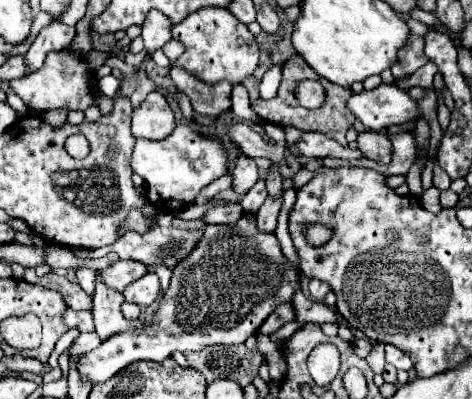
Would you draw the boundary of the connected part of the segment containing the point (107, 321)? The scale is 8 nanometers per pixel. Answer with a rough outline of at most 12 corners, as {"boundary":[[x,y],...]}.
{"boundary":[[101,284],[93,298],[95,332],[107,340],[115,332],[139,328],[121,314],[123,294]]}

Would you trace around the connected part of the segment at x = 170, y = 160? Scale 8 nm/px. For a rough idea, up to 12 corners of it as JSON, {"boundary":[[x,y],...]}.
{"boundary":[[177,126],[137,140],[131,168],[157,210],[227,174],[219,138]]}

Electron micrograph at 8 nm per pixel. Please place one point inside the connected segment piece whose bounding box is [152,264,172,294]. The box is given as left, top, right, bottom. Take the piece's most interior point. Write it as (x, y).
(164, 273)

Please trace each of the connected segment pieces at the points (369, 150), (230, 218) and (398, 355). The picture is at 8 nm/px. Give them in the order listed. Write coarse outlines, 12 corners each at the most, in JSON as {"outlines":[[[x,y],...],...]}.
{"outlines":[[[363,132],[357,148],[379,164],[389,164],[393,146],[381,132]],[[241,204],[213,206],[205,224],[235,224],[243,214]],[[385,344],[387,362],[397,370],[411,370],[413,362],[393,344]]]}

